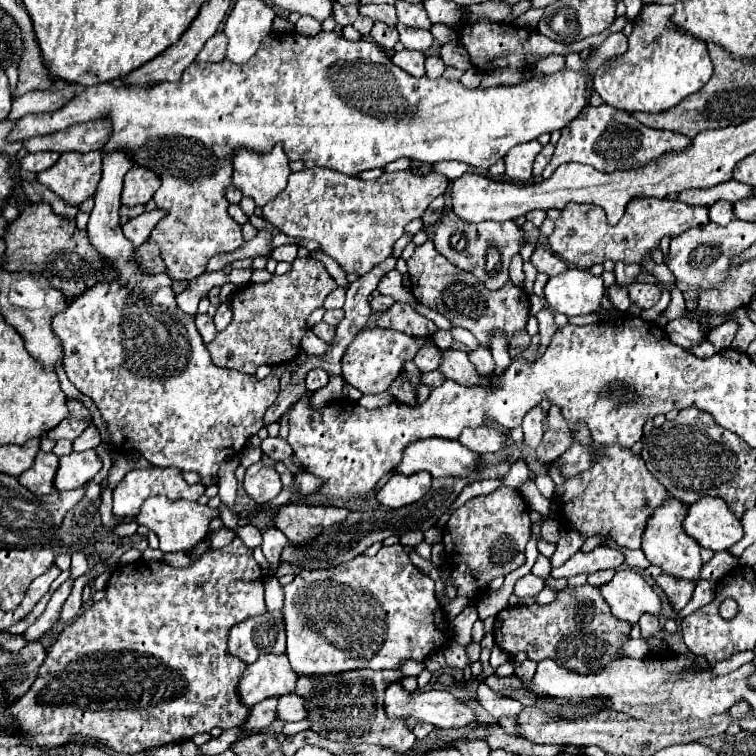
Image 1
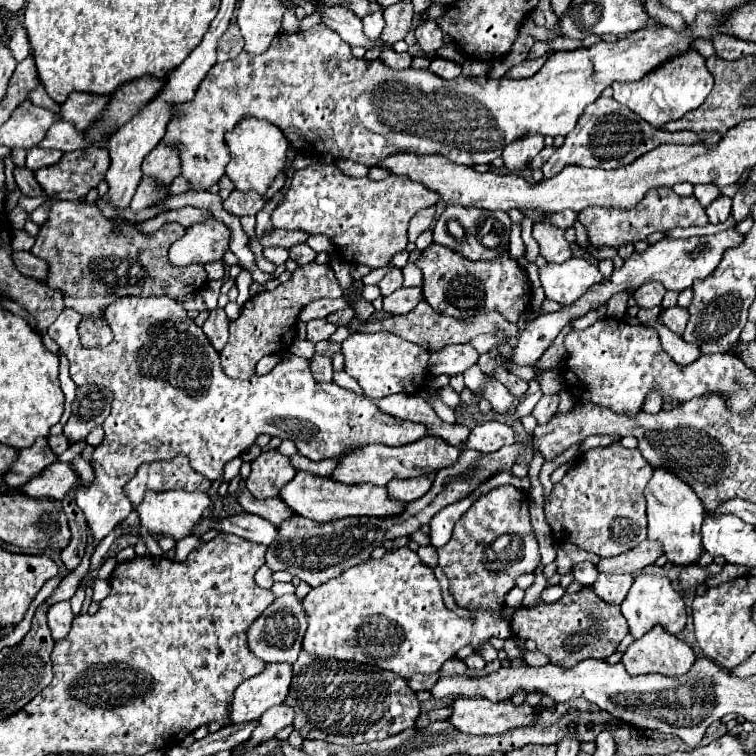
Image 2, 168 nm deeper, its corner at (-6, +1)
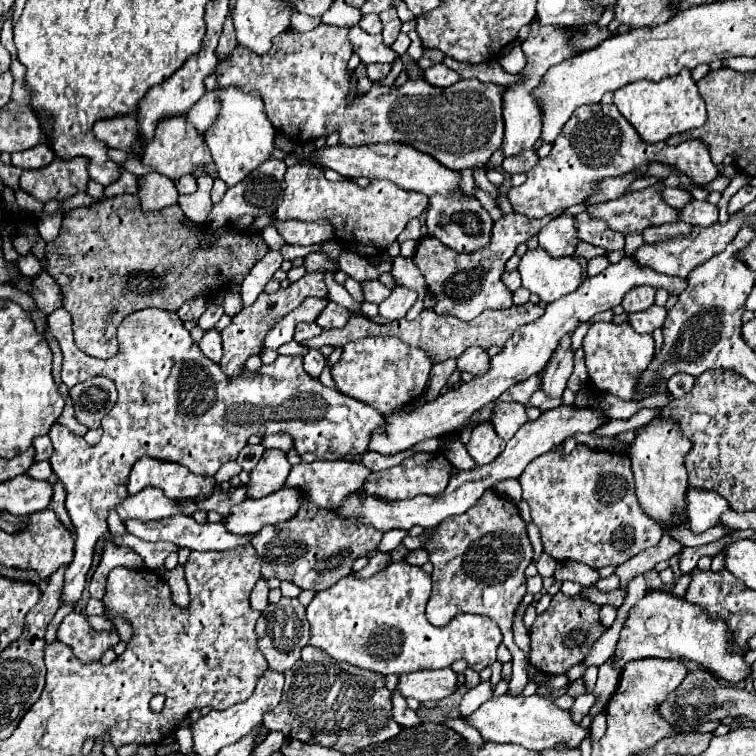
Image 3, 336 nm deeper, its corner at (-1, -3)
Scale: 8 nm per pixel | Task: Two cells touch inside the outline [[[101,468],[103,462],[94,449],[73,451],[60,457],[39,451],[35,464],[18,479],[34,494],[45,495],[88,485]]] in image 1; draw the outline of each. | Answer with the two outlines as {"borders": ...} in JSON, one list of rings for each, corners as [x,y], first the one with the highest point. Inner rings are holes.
{"borders":[[[[94,449],[60,456],[55,486],[58,491],[65,491],[88,485],[101,468],[103,462]]],[[[39,451],[35,457],[35,464],[18,476],[19,482],[34,494],[45,495],[58,492],[55,476],[59,469],[59,461],[60,457],[55,453]]]]}

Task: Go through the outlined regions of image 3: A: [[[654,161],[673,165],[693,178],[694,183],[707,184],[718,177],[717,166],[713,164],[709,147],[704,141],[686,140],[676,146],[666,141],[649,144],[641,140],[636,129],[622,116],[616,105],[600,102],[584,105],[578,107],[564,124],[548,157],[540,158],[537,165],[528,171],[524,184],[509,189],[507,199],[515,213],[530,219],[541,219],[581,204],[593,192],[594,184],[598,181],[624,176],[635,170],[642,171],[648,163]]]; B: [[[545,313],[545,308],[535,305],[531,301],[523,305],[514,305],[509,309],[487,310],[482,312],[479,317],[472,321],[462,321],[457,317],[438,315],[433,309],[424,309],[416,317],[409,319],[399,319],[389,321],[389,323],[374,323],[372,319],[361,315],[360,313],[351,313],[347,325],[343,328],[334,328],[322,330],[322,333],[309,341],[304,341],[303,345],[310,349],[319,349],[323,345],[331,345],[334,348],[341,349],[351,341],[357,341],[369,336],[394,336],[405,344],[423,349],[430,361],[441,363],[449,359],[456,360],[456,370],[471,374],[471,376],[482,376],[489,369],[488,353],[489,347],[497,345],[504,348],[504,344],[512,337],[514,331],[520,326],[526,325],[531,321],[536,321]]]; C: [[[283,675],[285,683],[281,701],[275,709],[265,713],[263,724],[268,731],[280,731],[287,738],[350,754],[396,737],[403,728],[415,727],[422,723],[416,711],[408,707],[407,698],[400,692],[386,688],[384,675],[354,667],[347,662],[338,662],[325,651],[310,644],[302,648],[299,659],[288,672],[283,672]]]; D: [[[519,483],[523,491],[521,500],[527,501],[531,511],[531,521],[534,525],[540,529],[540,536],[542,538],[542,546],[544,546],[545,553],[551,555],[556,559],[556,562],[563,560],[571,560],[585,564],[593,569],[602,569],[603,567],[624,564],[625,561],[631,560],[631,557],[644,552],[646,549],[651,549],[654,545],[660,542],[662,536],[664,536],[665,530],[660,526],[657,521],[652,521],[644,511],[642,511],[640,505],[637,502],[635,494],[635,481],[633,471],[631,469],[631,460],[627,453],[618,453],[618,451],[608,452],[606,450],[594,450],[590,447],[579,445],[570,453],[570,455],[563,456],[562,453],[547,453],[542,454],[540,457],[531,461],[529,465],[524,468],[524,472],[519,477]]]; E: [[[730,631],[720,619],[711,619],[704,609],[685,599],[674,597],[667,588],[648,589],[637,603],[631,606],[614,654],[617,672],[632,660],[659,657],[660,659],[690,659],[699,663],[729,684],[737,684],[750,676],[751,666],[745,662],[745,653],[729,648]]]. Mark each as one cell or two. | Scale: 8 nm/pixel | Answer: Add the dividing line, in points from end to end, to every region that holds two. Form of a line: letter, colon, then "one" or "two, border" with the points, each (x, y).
A: one
B: two, border (485, 350), (480, 346), (473, 345), (466, 348), (454, 359)
C: two, border (392, 691), (393, 718), (403, 727)
D: one
E: one

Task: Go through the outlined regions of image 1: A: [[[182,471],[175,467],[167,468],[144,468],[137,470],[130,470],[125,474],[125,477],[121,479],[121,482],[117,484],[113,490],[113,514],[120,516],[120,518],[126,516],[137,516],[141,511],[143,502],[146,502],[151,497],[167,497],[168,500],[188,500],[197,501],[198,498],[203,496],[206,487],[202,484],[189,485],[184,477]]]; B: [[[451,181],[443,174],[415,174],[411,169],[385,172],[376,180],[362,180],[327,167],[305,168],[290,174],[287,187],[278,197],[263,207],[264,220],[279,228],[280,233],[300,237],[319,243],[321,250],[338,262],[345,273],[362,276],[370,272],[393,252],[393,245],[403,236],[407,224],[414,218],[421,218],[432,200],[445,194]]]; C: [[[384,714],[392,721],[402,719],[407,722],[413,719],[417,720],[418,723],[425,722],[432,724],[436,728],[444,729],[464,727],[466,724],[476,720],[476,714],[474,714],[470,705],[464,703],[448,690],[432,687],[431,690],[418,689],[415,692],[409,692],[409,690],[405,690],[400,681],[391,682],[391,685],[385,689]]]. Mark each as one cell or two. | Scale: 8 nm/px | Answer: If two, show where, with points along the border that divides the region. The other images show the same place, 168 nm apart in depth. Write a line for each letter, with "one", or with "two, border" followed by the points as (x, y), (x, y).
A: one
B: one
C: one

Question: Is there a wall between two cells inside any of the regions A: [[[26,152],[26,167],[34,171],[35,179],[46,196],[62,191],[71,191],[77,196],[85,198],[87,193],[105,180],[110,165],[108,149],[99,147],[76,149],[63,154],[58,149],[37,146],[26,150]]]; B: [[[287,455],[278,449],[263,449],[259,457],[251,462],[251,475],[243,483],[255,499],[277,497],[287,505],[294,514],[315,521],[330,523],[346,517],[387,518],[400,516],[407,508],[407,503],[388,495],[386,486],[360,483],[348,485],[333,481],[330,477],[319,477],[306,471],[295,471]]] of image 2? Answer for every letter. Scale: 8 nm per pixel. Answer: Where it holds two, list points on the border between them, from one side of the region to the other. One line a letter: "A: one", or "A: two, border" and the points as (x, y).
A: two, border (63, 154), (54, 164), (34, 171)
B: two, border (298, 472), (278, 492), (278, 495)

